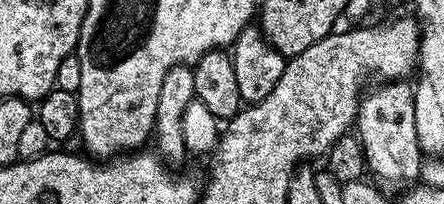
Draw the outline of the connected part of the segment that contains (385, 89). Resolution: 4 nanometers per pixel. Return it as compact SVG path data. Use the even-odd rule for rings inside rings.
M385 81L377 86L381 87L364 92L361 102L357 105L355 120L355 131L365 150L368 170L371 175L373 171L374 180L382 179L377 180L382 184L412 184L421 179L423 166L423 152L419 145L419 137L415 133L413 87L405 81Z

